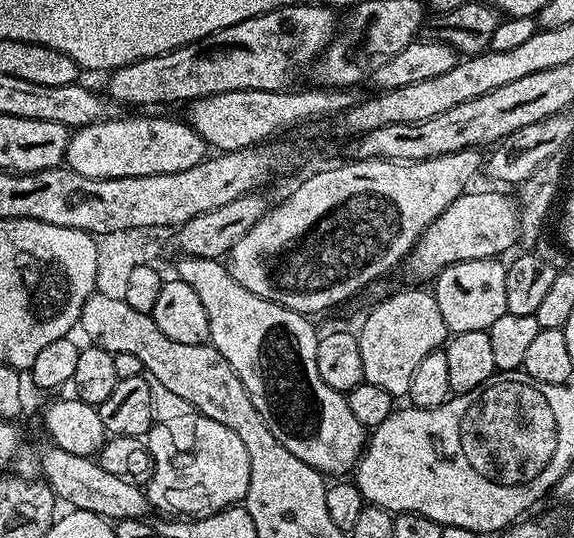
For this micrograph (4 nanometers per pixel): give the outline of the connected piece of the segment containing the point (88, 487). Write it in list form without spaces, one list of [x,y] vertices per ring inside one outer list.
[[[54,445],[47,449],[40,458],[40,470],[44,473],[41,475],[61,503],[69,502],[68,506],[73,510],[96,513],[107,520],[149,517],[148,495],[139,485],[126,484],[126,480],[106,472],[95,457],[74,456],[74,452],[66,452]]]

